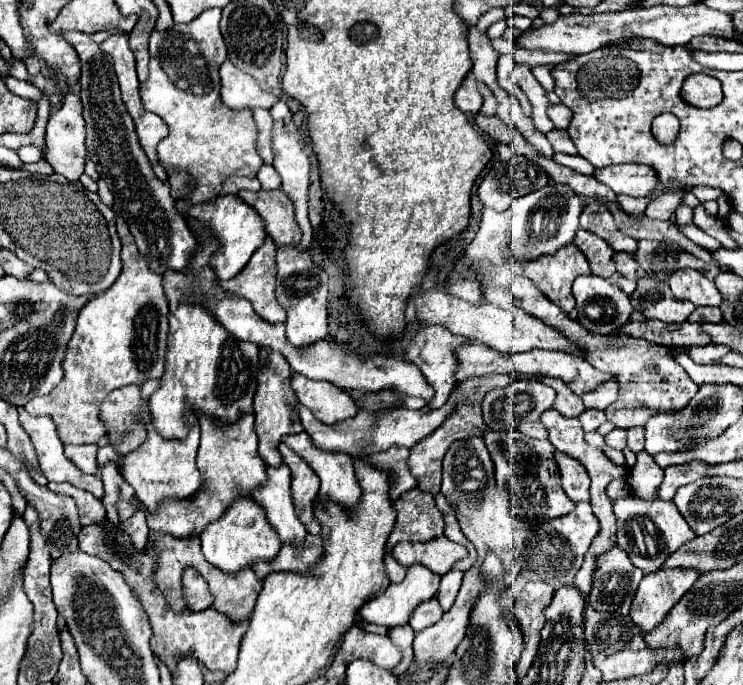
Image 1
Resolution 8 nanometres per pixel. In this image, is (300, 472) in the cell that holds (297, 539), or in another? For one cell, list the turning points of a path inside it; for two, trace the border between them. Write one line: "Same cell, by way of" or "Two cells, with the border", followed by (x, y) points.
Two cells, with the border (282, 463), (289, 467), (293, 504), (295, 505), (297, 516), (305, 525), (308, 533)

